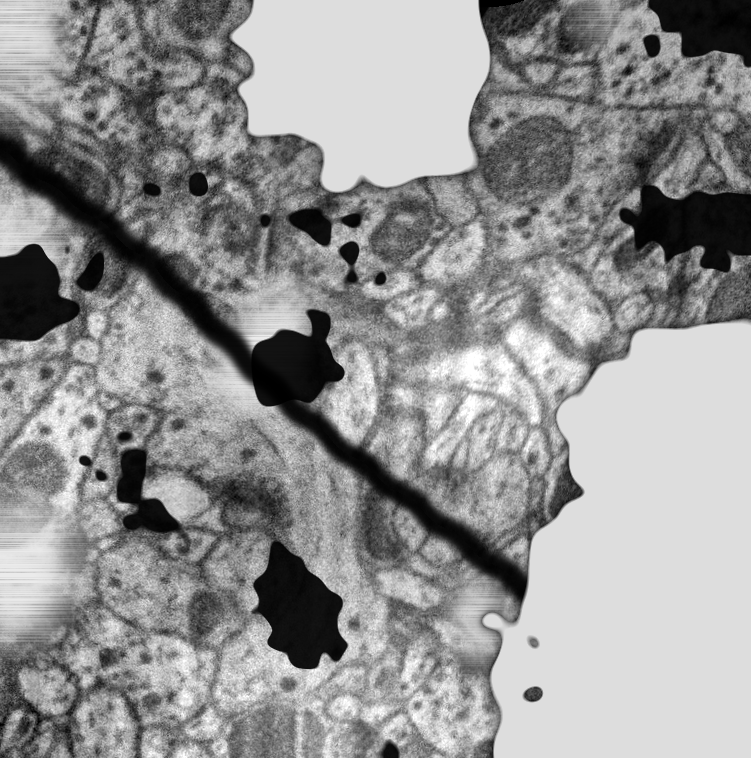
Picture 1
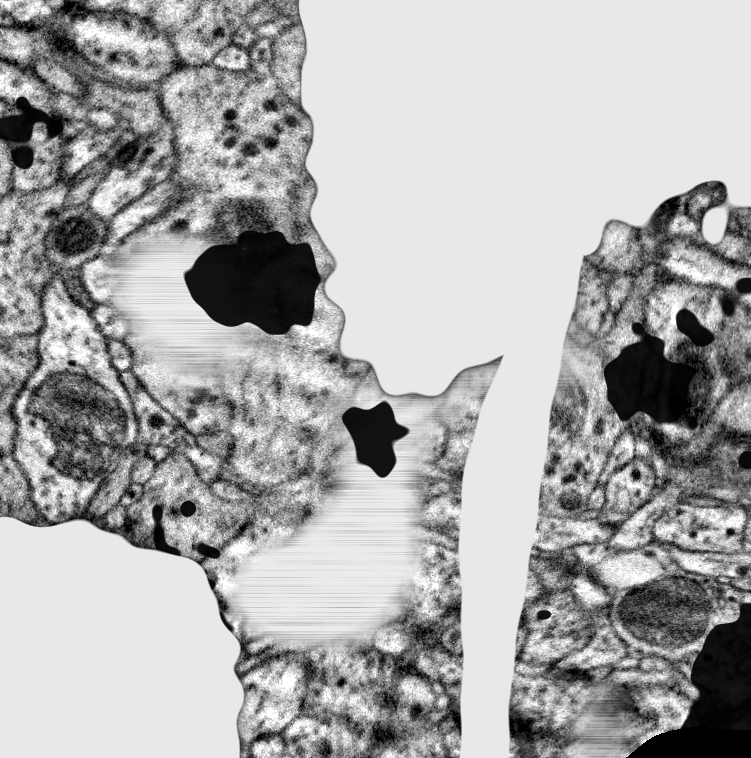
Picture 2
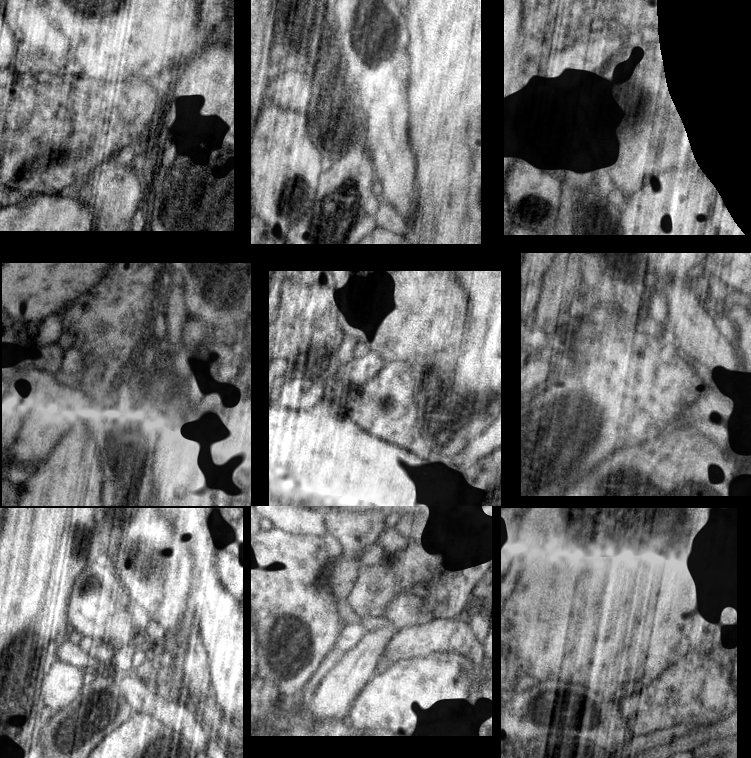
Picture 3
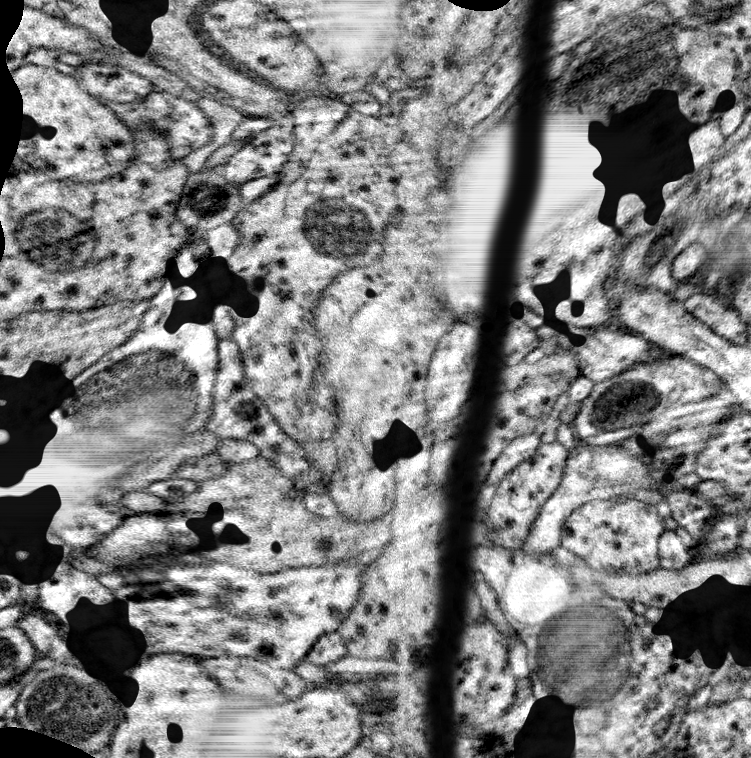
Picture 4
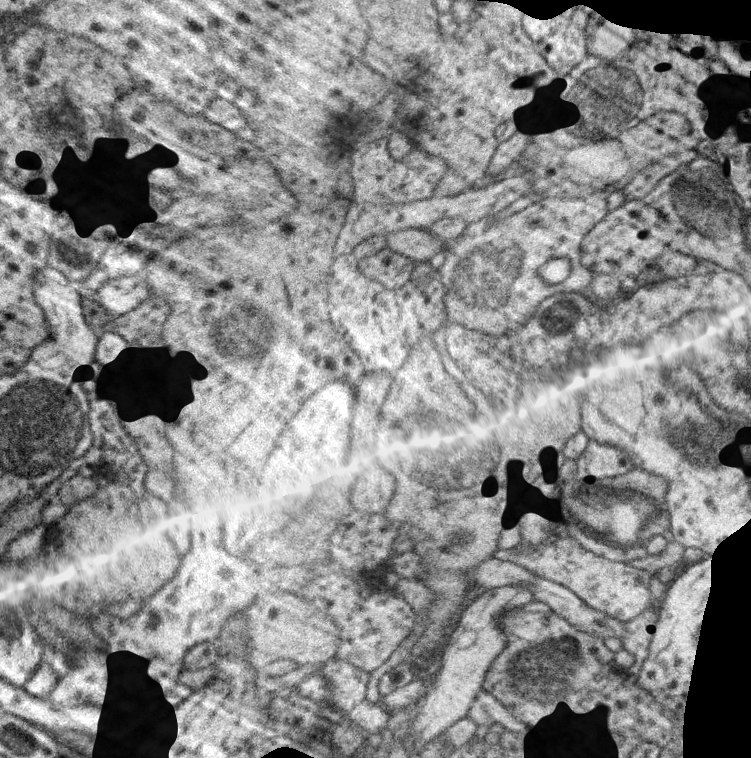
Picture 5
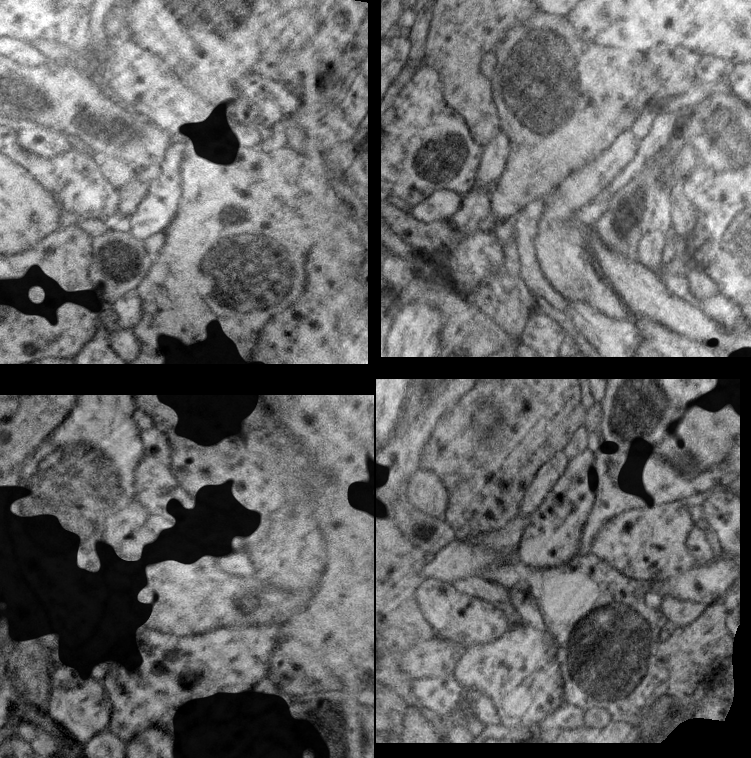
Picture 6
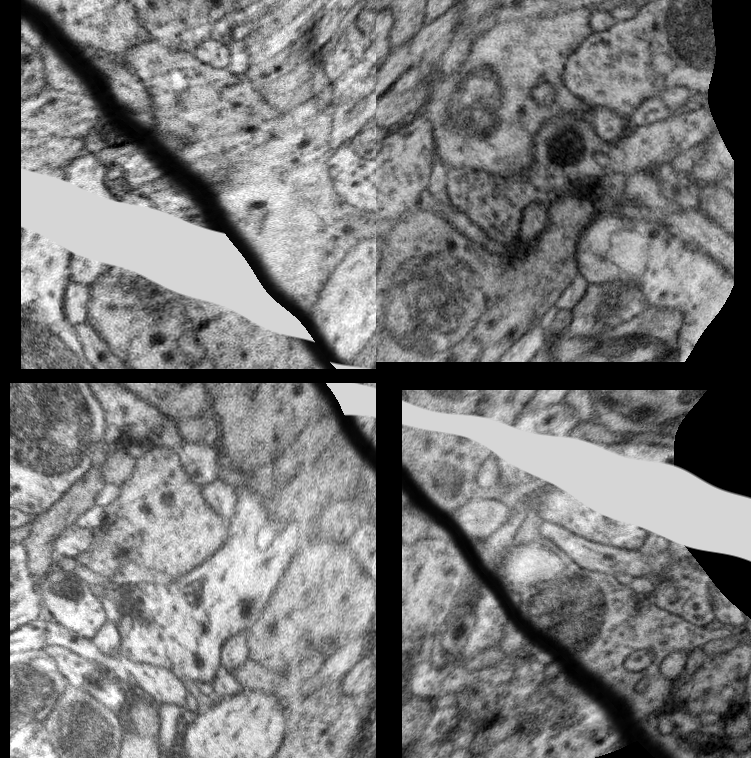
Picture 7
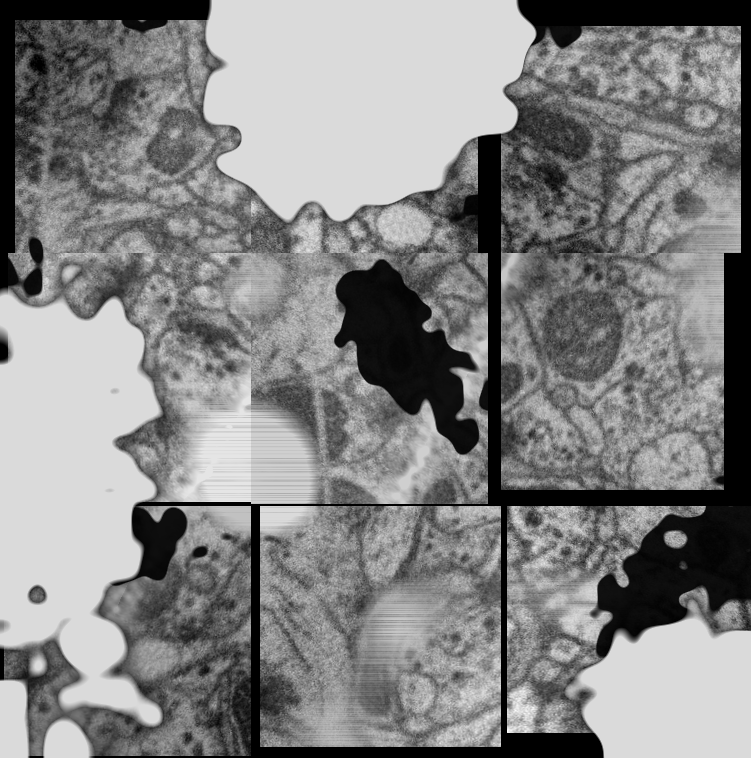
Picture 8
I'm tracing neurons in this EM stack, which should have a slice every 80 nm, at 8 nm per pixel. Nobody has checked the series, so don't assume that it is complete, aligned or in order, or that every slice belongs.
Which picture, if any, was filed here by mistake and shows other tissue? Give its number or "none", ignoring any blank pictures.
3

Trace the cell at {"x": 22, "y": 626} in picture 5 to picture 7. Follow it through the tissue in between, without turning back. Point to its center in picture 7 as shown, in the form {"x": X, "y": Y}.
{"x": 72, "y": 605}

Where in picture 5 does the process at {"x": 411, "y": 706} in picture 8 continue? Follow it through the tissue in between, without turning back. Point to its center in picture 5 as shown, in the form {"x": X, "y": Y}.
{"x": 373, "y": 496}

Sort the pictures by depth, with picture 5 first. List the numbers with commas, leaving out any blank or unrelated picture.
5, 7, 2, 4, 6, 1, 8

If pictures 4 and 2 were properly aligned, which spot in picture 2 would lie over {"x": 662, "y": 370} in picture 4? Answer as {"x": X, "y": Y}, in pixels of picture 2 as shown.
{"x": 713, "y": 323}

